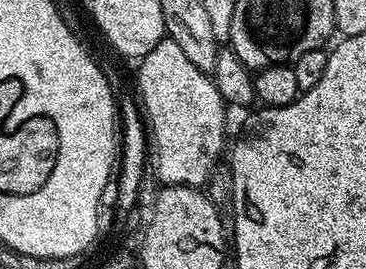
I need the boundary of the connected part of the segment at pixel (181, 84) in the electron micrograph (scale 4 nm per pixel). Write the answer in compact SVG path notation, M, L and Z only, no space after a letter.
M167 37L158 45L154 45L154 49L150 49L150 53L146 53L144 58L139 60L138 67L140 67L140 72L136 75L136 83L140 86L138 99L142 104L143 114L146 116L147 130L150 132L150 151L154 159L156 155L156 175L161 179L159 182L170 187L203 188L204 182L211 177L212 170L215 169L216 162L220 159L220 154L223 151L225 154L226 151L226 143L224 147L224 110L226 110L226 104L223 97L219 95L213 76L209 72L198 69L198 65L194 65L194 61L190 61L190 57L186 57L186 53L182 53L182 48L173 39Z

